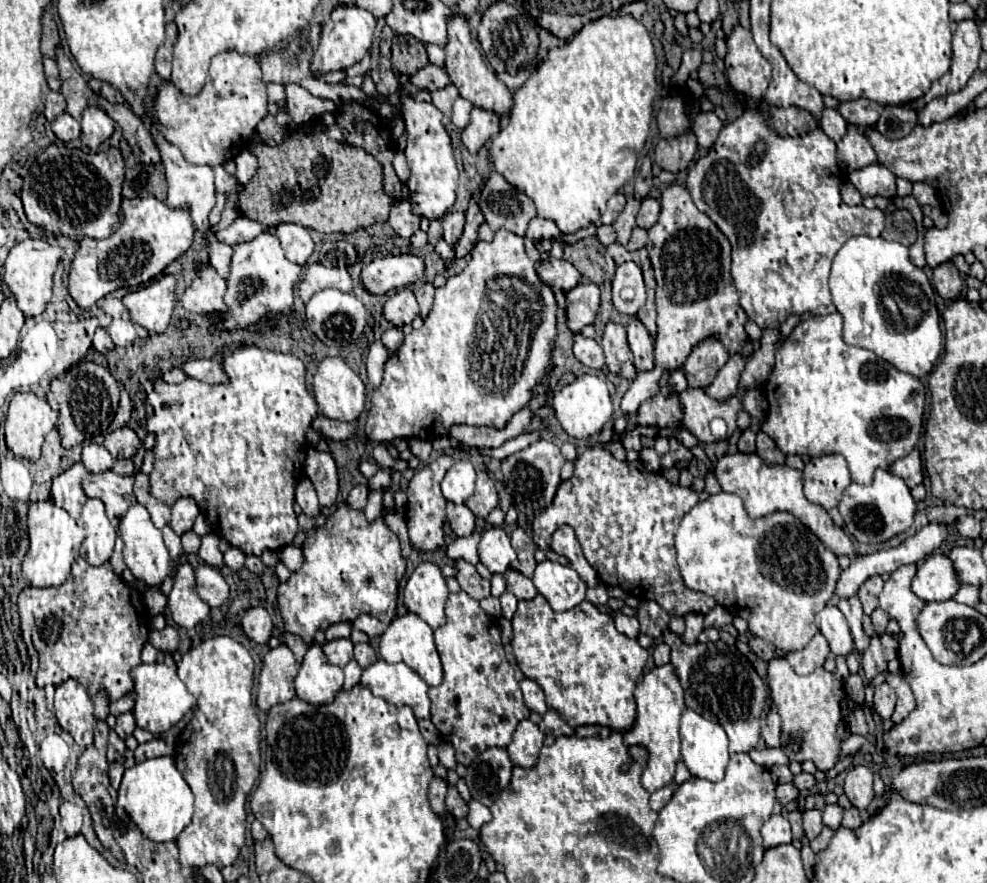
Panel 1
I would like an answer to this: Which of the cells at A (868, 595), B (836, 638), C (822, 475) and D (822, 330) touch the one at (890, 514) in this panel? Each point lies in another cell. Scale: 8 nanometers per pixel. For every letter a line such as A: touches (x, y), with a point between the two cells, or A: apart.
A: apart
B: apart
C: touches (842, 494)
D: touches (872, 479)

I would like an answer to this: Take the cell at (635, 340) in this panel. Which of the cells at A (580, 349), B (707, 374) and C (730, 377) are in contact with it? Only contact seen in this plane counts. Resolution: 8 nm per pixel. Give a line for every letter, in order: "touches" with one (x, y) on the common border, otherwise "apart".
A: apart
B: apart
C: apart

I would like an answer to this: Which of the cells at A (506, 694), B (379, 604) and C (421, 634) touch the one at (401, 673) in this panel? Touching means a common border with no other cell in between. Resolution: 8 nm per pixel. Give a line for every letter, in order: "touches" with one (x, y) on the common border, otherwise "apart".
A: touches (430, 702)
B: apart
C: touches (408, 668)

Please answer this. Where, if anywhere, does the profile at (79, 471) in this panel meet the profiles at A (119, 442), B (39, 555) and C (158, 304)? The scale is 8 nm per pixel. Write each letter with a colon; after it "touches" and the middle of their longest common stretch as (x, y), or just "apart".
A: apart
B: touches (63, 508)
C: apart

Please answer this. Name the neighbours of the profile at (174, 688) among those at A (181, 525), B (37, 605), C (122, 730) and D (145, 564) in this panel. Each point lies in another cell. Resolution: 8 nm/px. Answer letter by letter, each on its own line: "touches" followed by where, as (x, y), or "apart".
A: apart
B: touches (131, 676)
C: touches (134, 719)
D: apart

